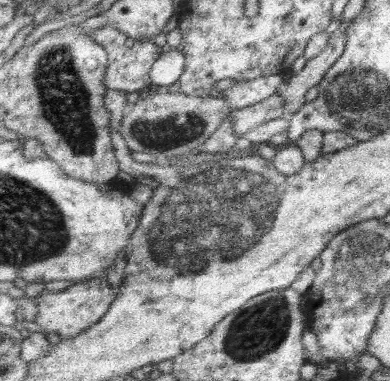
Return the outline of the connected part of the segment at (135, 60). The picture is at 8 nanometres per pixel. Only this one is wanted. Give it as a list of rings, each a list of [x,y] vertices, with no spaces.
[[[111,26],[89,30],[87,34],[90,34],[97,43],[101,43],[109,53],[110,65],[106,81],[108,90],[139,92],[141,89],[153,85],[150,79],[150,71],[162,54],[160,40],[136,40]]]

